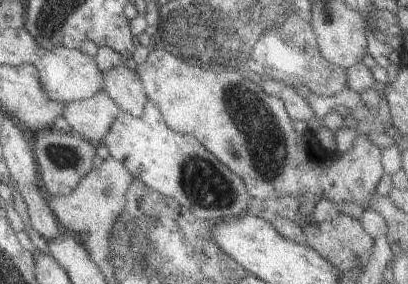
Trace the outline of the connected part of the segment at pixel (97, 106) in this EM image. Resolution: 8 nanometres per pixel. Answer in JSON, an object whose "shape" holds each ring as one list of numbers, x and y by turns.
{"shape":[[96,91,90,99,66,103,62,117,72,133,98,145,118,113,122,113,122,109,104,91]]}

